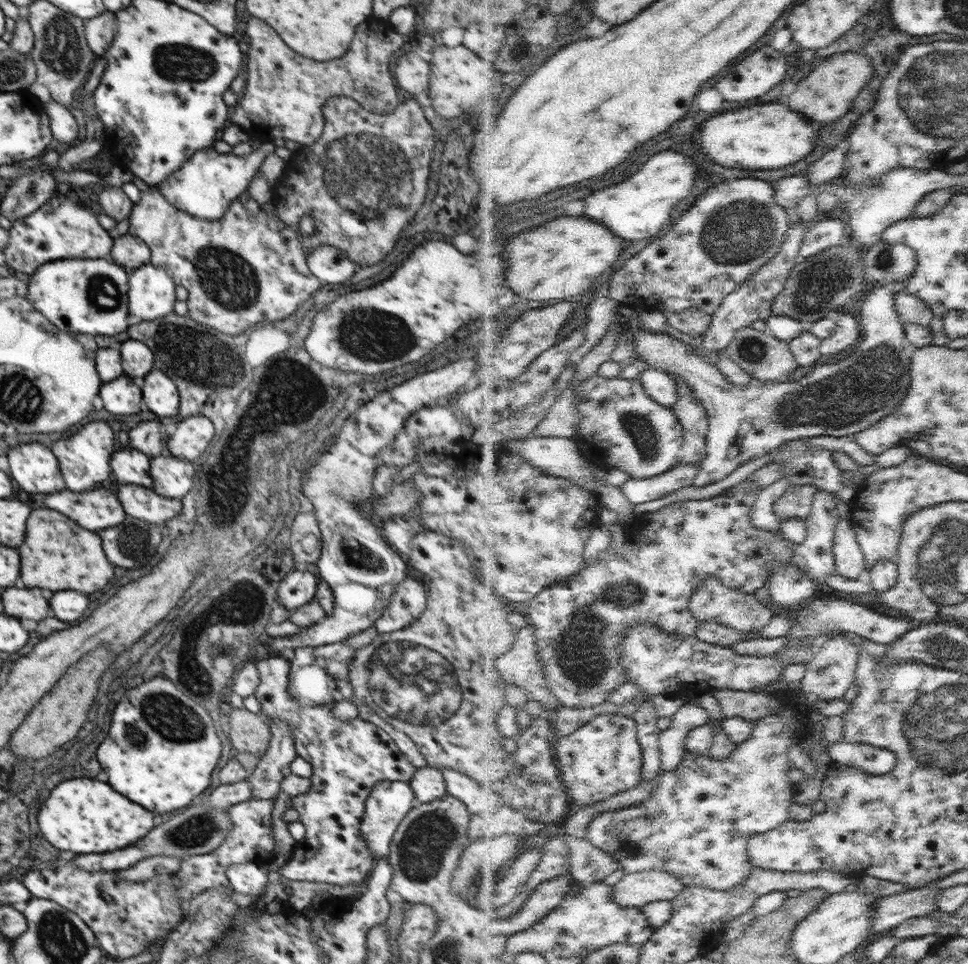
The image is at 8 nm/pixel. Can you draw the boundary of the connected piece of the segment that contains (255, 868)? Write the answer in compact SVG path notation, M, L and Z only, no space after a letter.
M254 863L232 864L226 869L229 884L240 894L258 894L269 882L267 868Z

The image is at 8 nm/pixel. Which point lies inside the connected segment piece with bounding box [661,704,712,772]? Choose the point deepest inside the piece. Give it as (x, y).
(674, 745)

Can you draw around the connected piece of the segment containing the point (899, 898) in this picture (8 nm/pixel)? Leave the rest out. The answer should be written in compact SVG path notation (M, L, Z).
M927 884L913 891L904 891L891 897L883 897L876 907L873 934L894 930L910 918L937 912L936 895L941 891L935 884Z

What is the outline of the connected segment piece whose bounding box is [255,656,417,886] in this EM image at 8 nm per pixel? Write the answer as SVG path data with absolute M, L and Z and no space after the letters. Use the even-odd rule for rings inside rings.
M271 656L268 660L256 663L259 672L260 684L255 696L262 705L261 714L270 718L285 720L291 726L293 736L294 755L302 757L312 765L314 774L310 778L310 788L291 800L291 806L299 814L299 821L305 826L306 834L302 842L294 846L300 852L300 858L288 859L280 868L279 873L288 880L306 880L306 882L326 882L326 884L365 884L376 858L368 848L368 843L361 833L361 822L365 811L365 802L373 786L381 781L410 781L417 770L402 754L393 738L375 724L360 718L360 716L340 722L333 715L333 706L313 706L311 710L300 707L300 704L288 694L289 674L291 665L289 657Z

